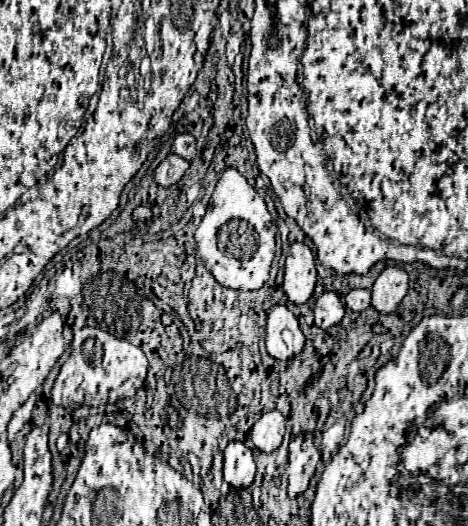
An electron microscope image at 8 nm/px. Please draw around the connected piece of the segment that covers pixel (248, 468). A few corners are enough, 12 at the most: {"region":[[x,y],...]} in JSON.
{"region":[[231,441],[225,449],[225,481],[247,489],[255,477],[249,447]]}

